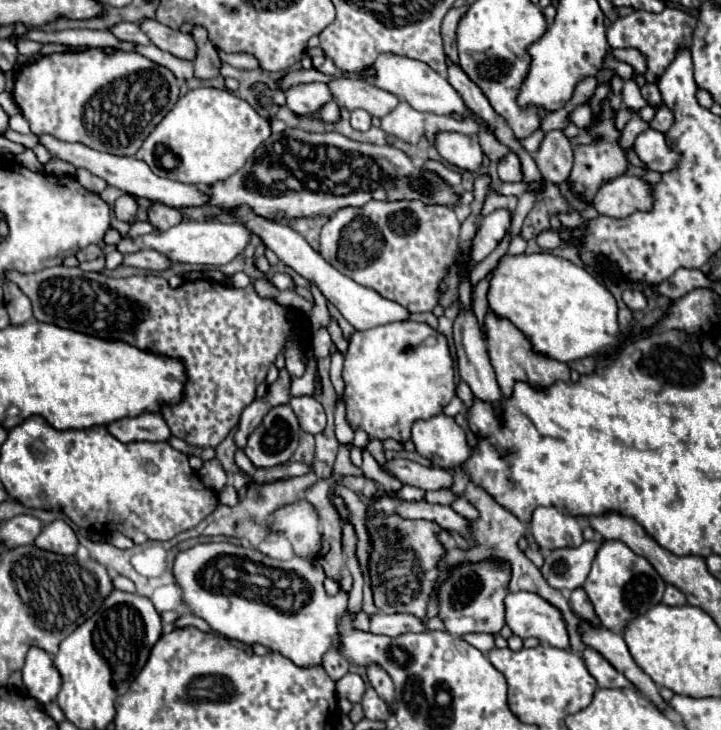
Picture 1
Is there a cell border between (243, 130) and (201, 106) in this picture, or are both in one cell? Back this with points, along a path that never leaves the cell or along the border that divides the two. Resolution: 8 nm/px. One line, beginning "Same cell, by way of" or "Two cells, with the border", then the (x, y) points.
Same cell, by way of (235, 132)

